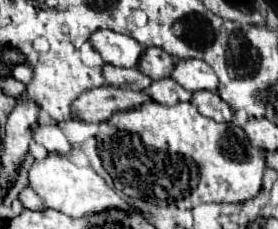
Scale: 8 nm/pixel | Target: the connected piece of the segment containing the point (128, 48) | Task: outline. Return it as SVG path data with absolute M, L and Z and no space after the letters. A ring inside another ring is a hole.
M96 30L90 36L90 44L104 58L104 62L124 68L136 68L144 52L144 46L140 46L134 38L114 30Z

